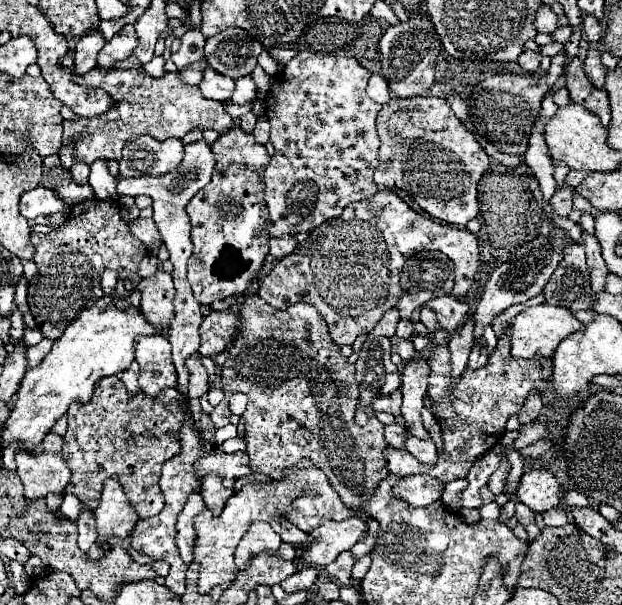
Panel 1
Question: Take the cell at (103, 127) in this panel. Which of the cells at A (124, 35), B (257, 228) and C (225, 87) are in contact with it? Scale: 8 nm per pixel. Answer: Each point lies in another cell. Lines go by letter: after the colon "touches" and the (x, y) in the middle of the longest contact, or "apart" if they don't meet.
A: touches (114, 64)
B: touches (228, 130)
C: touches (206, 97)

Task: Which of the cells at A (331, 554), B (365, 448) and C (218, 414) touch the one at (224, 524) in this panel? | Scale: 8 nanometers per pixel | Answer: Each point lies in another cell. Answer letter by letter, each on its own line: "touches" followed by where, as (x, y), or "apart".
A: touches (330, 520)
B: touches (324, 474)
C: apart

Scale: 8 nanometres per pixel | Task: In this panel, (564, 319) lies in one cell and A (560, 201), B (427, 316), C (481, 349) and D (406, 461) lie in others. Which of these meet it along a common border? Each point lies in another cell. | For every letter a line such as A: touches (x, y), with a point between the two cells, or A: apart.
A: apart
B: apart
C: apart
D: touches (521, 357)

